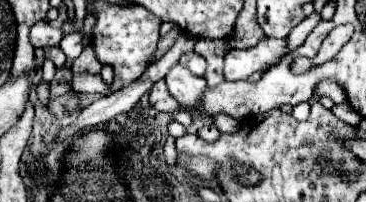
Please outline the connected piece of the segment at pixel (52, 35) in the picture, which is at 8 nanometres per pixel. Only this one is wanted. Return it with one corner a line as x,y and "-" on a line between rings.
47,21
33,25
33,29
31,29
31,45
33,47
59,45
59,41
61,41
61,29
51,27
51,23
47,23

